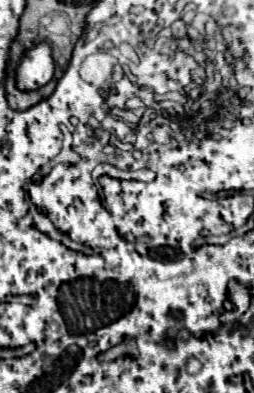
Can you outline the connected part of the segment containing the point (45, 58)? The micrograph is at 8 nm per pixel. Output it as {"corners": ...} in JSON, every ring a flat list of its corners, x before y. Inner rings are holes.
{"corners":[[38,44,26,52,16,76,20,90,36,90,50,82,54,74,54,60,48,44]]}

